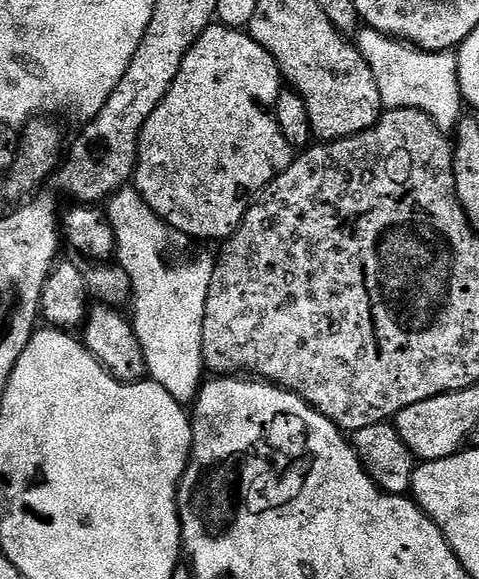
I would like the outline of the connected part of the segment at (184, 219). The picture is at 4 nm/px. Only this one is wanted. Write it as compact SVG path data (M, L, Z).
M212 23L185 54L169 94L139 135L135 191L184 237L227 241L256 197L293 159L272 111L280 91L275 59L246 31Z

